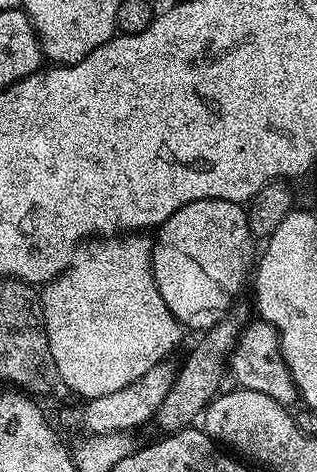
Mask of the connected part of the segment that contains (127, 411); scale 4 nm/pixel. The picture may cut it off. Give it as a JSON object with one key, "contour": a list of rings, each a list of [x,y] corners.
{"contour":[[[167,361],[159,363],[137,381],[125,385],[125,389],[117,389],[117,393],[105,393],[105,397],[86,400],[82,404],[84,407],[75,407],[68,413],[68,421],[84,427],[87,435],[112,435],[115,431],[134,432],[134,427],[149,423],[154,418],[157,409],[161,407],[161,401],[165,401],[169,389],[173,389],[177,371],[169,364]]]}

